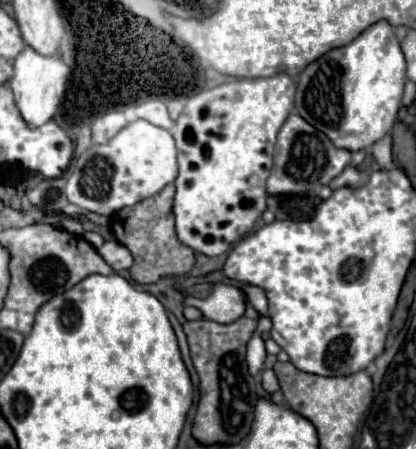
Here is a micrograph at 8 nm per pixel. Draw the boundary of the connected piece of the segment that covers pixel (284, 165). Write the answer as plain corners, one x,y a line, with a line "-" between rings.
291,113
277,135
277,149
273,155
273,169
267,179
267,193
309,193
323,185
327,185
333,177
337,177
351,161
351,151
339,149
331,143
331,139
309,125
301,115

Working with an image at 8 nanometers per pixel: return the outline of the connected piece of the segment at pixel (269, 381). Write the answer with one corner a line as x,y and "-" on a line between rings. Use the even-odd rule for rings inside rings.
265,369
265,371
263,371
263,389
265,389
267,393
275,393
275,391
279,391
277,377
275,377
275,373
273,373
271,369

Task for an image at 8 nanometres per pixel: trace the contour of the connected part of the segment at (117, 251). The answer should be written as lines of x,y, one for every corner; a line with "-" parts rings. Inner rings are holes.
105,241
97,251
113,267
113,271
123,271
133,265
133,257
129,249
117,241

